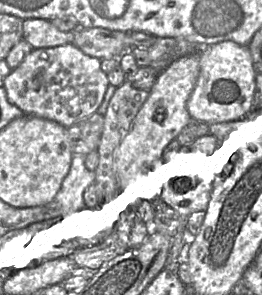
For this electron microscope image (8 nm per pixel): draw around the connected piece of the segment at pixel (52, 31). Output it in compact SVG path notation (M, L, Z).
M29 18L23 20L23 39L34 49L73 44L74 32L59 30L51 20Z

